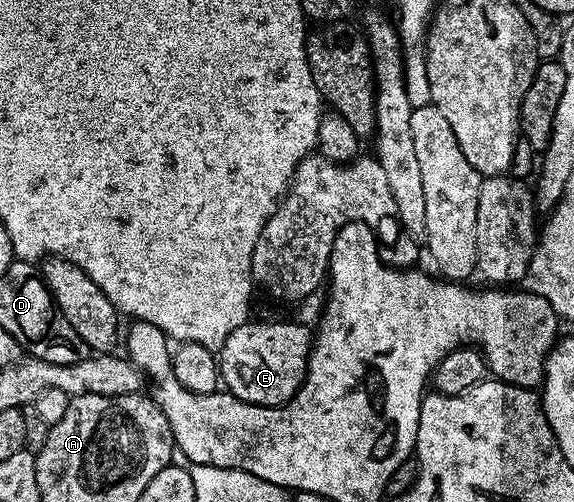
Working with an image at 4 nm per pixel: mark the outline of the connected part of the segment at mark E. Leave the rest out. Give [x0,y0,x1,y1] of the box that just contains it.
[217,318,313,410]

